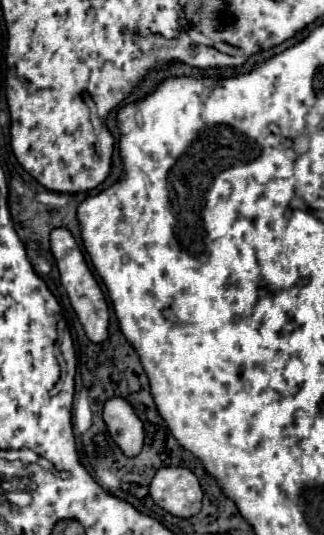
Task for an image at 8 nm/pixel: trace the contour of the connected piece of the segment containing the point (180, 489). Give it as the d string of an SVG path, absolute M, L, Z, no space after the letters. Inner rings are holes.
M184 467L158 469L150 481L150 497L170 515L190 519L200 511L202 489L196 475Z

